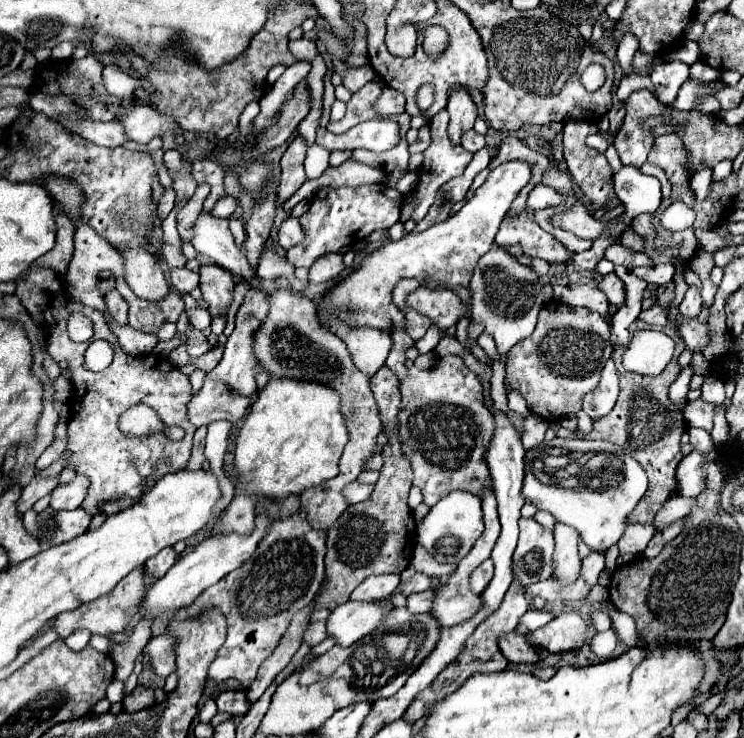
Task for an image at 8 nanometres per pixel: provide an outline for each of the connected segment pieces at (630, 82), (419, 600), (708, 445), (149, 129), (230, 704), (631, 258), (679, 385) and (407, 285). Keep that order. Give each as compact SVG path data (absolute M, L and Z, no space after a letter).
M636 74L625 75L620 82L616 95L620 101L626 102L634 91L643 88L648 89L656 97L655 88L650 76L642 77Z
M428 589L428 591L422 591L422 593L414 593L408 597L408 609L412 613L426 613L432 609L432 603L434 603L434 591Z
M688 429L688 433L690 433L690 445L700 453L708 453L714 449L714 441L710 433L706 433L704 429Z
M138 105L126 121L122 121L126 135L137 143L147 144L155 136L163 137L178 127L178 123L169 115L163 114L148 105Z
M222 691L216 697L218 711L230 713L234 717L244 717L250 709L250 701L246 703L246 691Z
M619 244L611 245L605 251L604 257L614 265L622 265L628 269L637 266L653 266L653 261L645 254L634 252Z
M686 365L680 375L676 377L676 381L672 383L670 387L670 399L676 403L676 405L686 405L686 393L690 391L690 379L692 379L694 371L692 371L692 365Z
M400 279L400 281L396 283L394 291L392 291L394 303L404 309L404 299L406 299L406 295L410 295L416 287L418 287L418 281L414 281L414 279Z

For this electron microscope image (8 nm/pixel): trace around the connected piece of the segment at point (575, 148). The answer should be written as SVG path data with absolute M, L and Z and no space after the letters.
M584 119L566 121L564 123L564 159L568 163L570 175L578 183L578 187L584 189L584 195L590 201L591 208L598 210L608 203L615 195L615 191L614 185L612 185L612 169L610 169L606 157L586 145L586 137L592 133L598 133L598 125L594 121L584 121Z

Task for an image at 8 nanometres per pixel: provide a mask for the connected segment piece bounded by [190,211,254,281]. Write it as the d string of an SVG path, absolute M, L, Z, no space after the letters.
M200 211L194 221L194 237L190 241L198 253L204 253L212 263L228 269L232 275L250 281L254 277L244 253L234 243L228 229L228 219L216 219L208 211Z

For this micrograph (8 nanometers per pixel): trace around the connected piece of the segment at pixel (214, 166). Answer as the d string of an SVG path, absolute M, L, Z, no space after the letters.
M202 159L198 163L192 163L192 167L194 167L192 177L196 179L196 183L208 183L210 185L210 195L204 201L204 209L212 209L218 199L228 195L224 191L224 169L214 159Z

